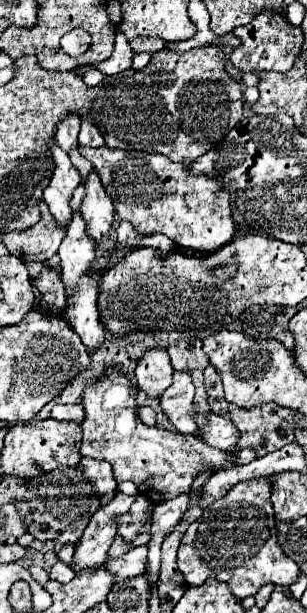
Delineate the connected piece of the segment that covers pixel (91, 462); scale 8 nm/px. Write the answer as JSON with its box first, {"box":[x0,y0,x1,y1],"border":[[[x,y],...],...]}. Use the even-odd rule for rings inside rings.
{"box":[76,458,116,504],"border":[[[80,458],[80,462],[76,464],[78,470],[82,470],[84,478],[94,484],[94,492],[100,498],[100,504],[108,504],[114,494],[116,494],[116,478],[112,474],[112,466],[104,460],[94,460],[94,458]]]}

